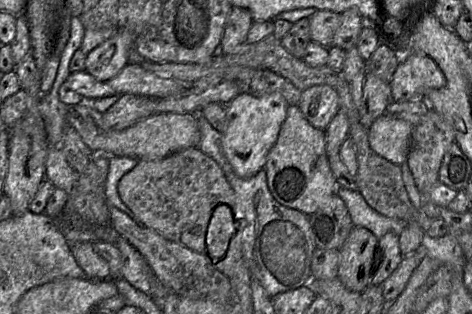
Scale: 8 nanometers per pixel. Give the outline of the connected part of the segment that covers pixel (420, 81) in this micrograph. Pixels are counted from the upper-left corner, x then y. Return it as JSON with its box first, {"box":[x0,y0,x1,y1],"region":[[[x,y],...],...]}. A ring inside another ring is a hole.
{"box":[389,53,446,102],"region":[[[414,53],[401,60],[389,84],[391,100],[404,102],[423,98],[428,89],[444,87],[446,78],[431,57]]]}

